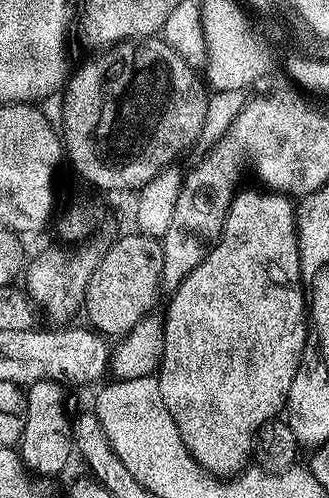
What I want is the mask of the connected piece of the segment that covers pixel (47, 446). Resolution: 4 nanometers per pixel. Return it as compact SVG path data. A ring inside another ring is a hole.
M38 381L25 390L26 422L20 442L20 456L34 475L58 475L72 457L72 417L66 414L66 393L59 382Z

